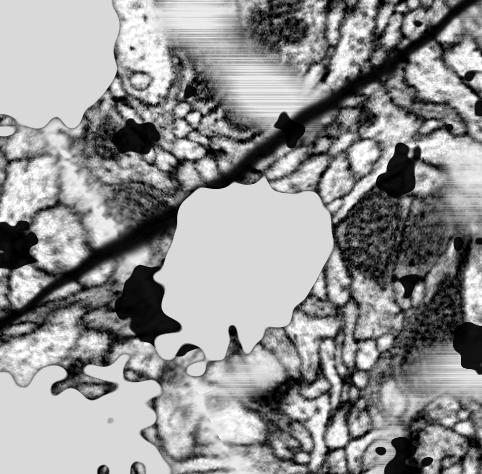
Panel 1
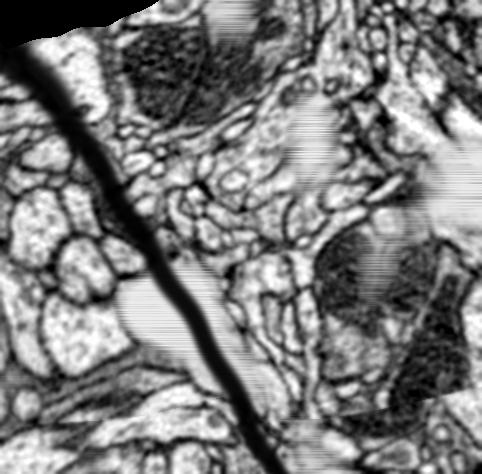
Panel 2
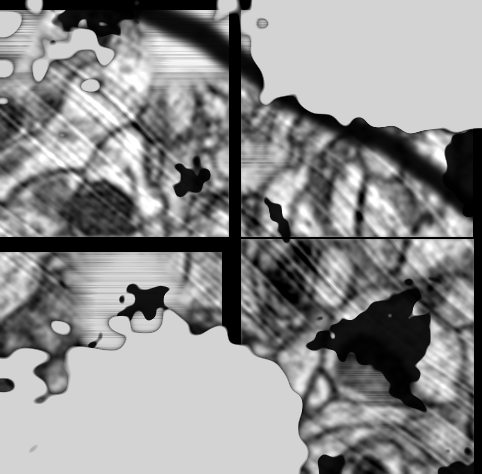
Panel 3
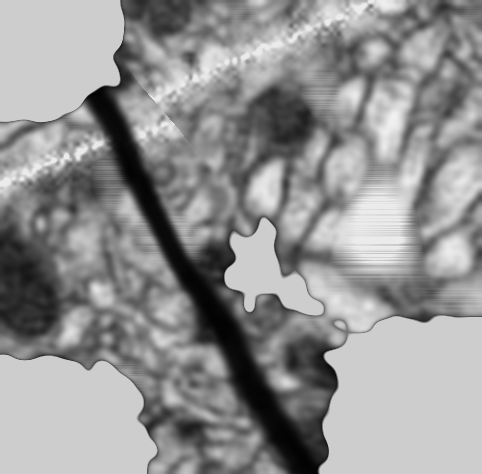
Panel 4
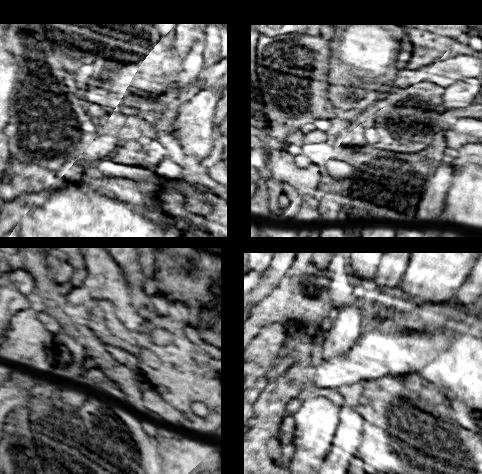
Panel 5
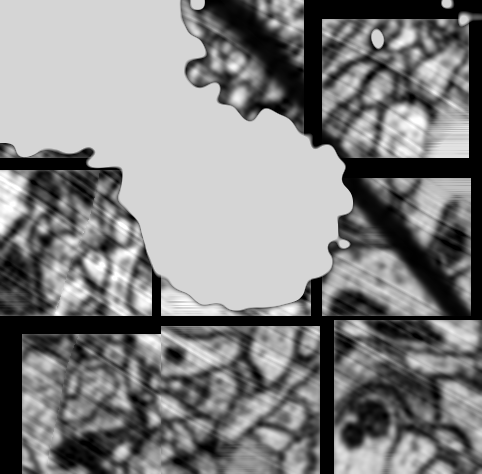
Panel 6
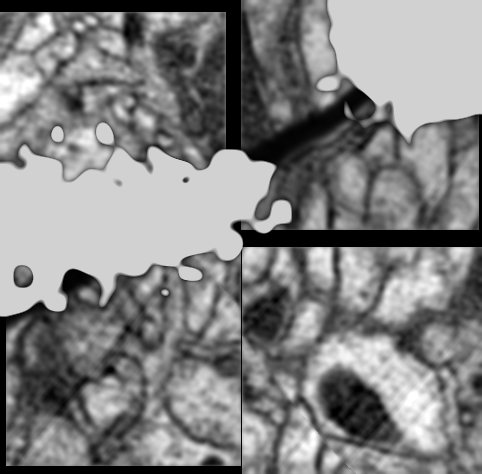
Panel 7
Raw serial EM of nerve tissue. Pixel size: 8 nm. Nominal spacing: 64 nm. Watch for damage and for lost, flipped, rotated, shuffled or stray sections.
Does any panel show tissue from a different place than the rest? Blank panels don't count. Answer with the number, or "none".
none

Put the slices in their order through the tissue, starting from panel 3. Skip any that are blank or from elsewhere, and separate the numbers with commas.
3, 7, 6, 4, 1, 2, 5

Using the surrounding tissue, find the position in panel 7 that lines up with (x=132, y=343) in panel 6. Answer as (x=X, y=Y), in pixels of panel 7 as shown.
(x=147, y=451)

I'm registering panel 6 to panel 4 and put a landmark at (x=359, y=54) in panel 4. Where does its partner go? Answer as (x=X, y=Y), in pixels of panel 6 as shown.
(x=369, y=94)

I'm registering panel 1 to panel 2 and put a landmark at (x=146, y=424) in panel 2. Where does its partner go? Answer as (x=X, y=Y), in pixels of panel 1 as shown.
(x=140, y=361)

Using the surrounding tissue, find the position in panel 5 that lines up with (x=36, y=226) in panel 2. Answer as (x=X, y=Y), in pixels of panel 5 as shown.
(x=476, y=191)

